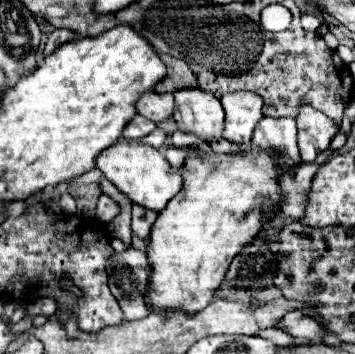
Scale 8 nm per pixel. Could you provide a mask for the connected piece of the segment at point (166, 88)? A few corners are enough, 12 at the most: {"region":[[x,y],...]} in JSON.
{"region":[[162,54],[168,66],[158,94],[198,88],[186,62]]}

